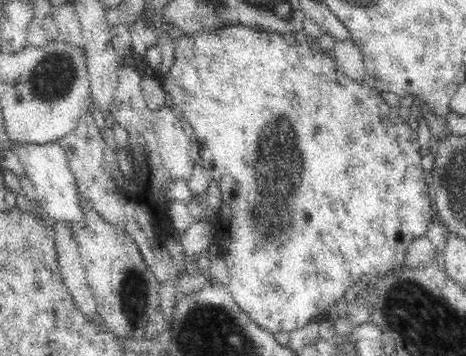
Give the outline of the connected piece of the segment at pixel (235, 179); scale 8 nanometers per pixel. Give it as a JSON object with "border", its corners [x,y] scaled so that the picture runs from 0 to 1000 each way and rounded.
{"border":[[[515,65],[444,81],[431,93],[393,96],[376,112],[376,171],[363,202],[348,211],[350,244],[363,264],[365,295],[393,329],[421,385],[431,435],[431,466],[451,489],[479,545],[479,570],[464,596],[461,683],[489,753],[491,795],[509,857],[556,921],[592,941],[629,930],[674,899],[719,848],[736,843],[740,820],[783,772],[809,784],[873,730],[876,699],[888,671],[908,666],[921,626],[936,612],[933,584],[921,562],[918,522],[910,511],[903,461],[906,421],[895,379],[863,340],[854,309],[835,298],[807,250],[779,230],[749,222],[723,185],[710,149],[693,143],[678,112],[652,87],[601,96],[547,81]]]}

